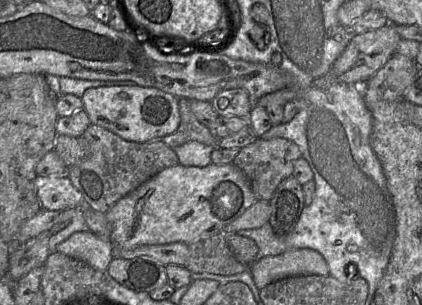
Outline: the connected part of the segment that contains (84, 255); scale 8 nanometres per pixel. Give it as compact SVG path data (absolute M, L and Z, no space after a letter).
M76 232L56 247L56 251L81 260L105 272L113 259L113 244L90 232Z

